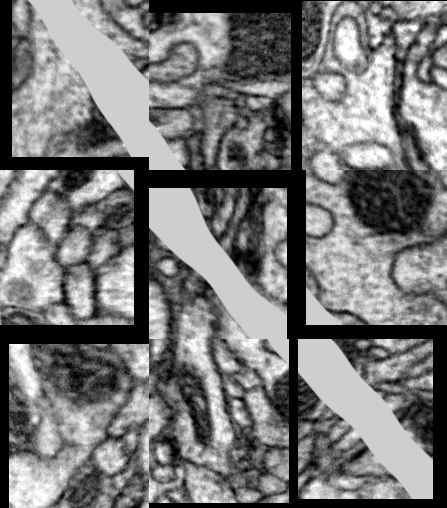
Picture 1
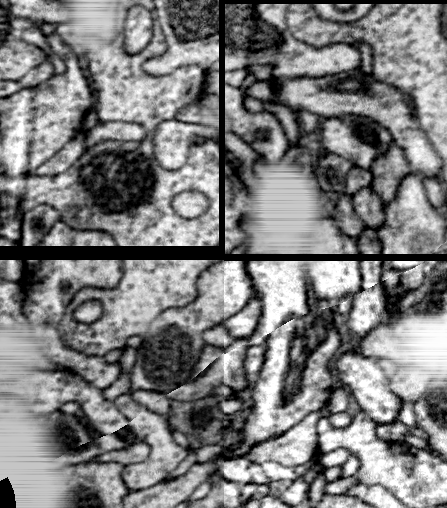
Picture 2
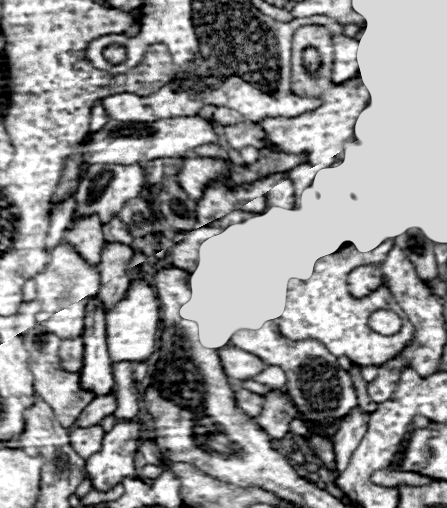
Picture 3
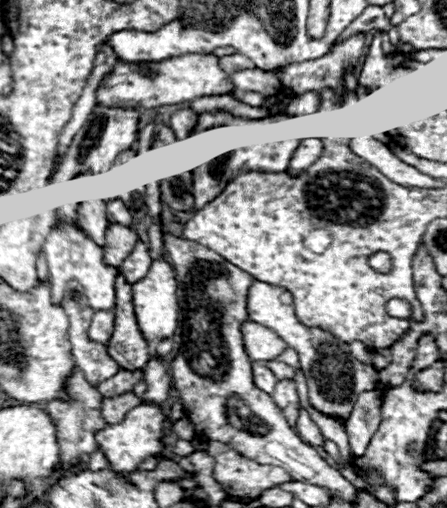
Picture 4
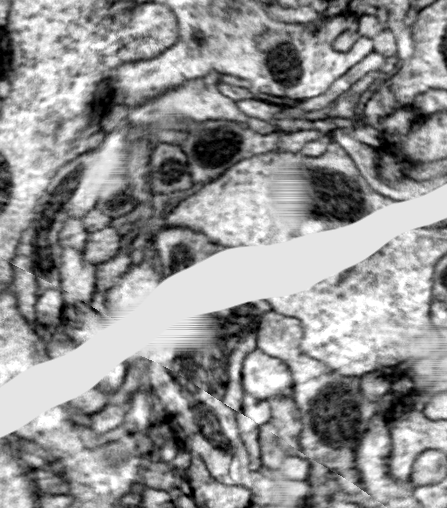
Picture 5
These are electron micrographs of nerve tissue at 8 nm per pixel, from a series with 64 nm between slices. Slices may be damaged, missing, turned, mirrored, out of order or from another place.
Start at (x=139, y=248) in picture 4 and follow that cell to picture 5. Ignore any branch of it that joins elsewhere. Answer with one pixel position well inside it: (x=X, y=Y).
(x=107, y=274)

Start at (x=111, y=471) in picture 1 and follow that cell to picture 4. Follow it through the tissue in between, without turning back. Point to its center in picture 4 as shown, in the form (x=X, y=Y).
(x=112, y=409)

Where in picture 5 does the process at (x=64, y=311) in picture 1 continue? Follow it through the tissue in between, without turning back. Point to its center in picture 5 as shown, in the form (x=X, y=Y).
(x=47, y=309)

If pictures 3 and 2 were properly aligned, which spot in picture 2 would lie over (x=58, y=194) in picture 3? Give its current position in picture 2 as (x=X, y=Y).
(x=415, y=139)

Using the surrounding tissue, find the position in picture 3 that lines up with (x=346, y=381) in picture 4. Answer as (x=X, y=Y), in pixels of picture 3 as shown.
(x=333, y=399)

